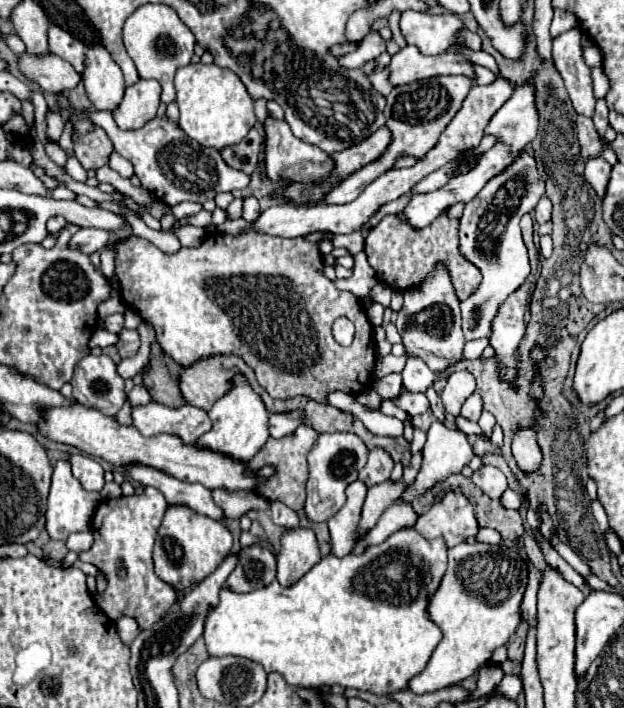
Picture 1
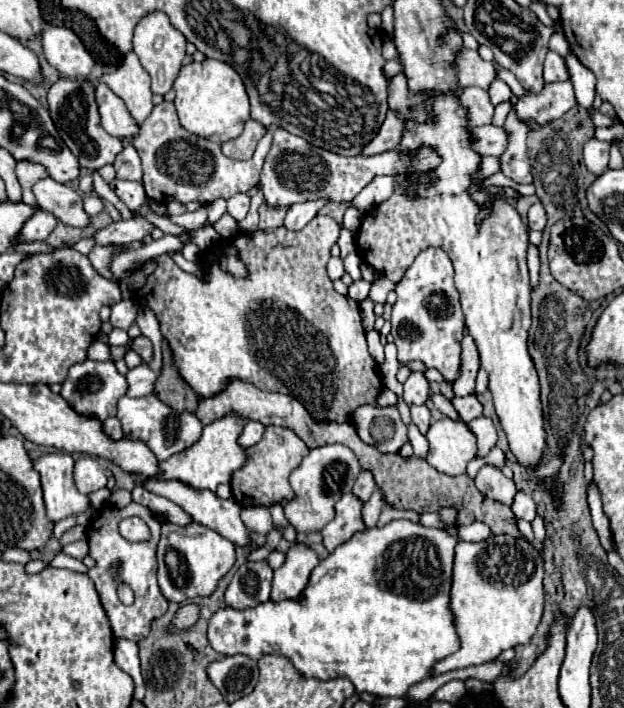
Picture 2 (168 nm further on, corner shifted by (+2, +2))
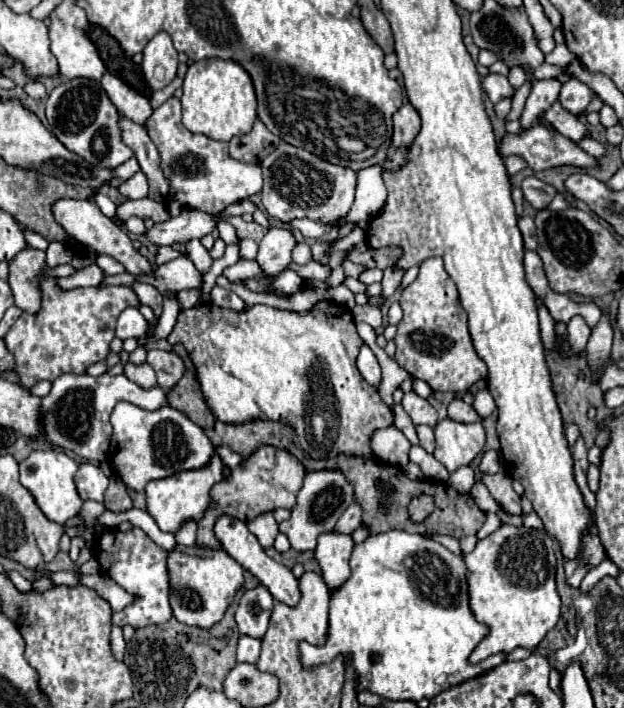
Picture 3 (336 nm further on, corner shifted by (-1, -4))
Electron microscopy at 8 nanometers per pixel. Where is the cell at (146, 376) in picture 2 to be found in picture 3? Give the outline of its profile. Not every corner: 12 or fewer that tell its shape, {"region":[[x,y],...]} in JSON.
{"region":[[127,363],[127,379],[147,389],[157,387],[155,371],[147,363]]}

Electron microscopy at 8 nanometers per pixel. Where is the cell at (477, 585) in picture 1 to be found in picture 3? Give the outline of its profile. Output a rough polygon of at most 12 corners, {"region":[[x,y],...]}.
{"region":[[501,525],[465,555],[489,627],[471,665],[557,625],[553,539]]}

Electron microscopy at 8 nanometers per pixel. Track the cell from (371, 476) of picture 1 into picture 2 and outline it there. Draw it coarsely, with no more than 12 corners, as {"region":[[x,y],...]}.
{"region":[[362,471],[354,483],[354,493],[362,503],[370,499],[376,483],[372,473]]}

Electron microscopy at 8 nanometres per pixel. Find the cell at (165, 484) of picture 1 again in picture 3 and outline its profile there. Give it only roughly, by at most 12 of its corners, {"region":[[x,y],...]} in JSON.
{"region":[[221,515],[215,537],[275,601],[297,605],[297,579],[243,521]]}

